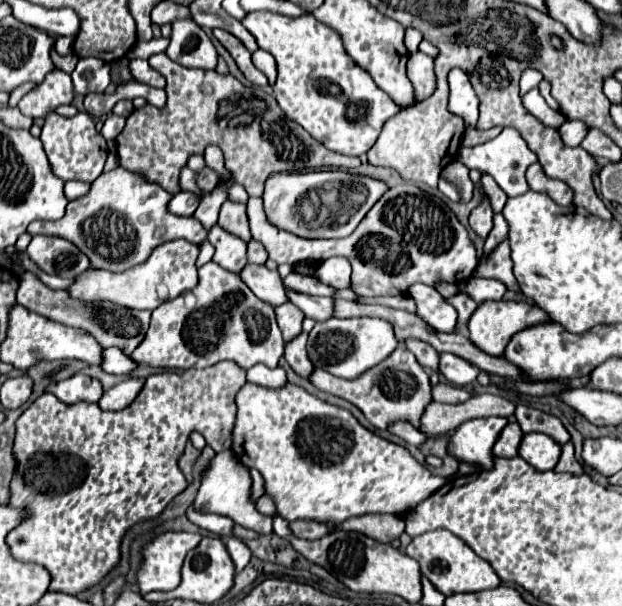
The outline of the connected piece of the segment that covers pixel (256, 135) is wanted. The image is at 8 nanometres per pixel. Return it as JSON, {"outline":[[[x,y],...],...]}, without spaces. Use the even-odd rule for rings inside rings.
{"outline":[[[157,53],[149,57],[149,65],[163,73],[167,79],[167,105],[163,109],[155,109],[153,105],[145,105],[141,109],[135,109],[127,117],[127,125],[121,137],[117,137],[117,153],[121,153],[121,167],[125,167],[131,173],[137,173],[145,177],[147,181],[155,181],[163,189],[167,189],[171,195],[179,193],[179,175],[181,169],[187,165],[191,155],[203,155],[205,147],[217,145],[223,151],[225,167],[233,173],[235,183],[243,185],[249,197],[259,197],[263,191],[263,181],[271,173],[283,173],[283,171],[305,171],[305,169],[323,169],[323,167],[335,167],[335,169],[355,169],[361,165],[357,157],[339,155],[335,151],[329,151],[327,147],[319,145],[301,125],[295,125],[295,121],[287,121],[283,117],[283,111],[279,109],[273,95],[265,93],[261,87],[255,85],[243,85],[233,75],[221,75],[217,71],[203,71],[203,69],[187,69],[179,63],[171,61],[165,53]],[[203,87],[211,87],[211,91],[203,91]]]}

